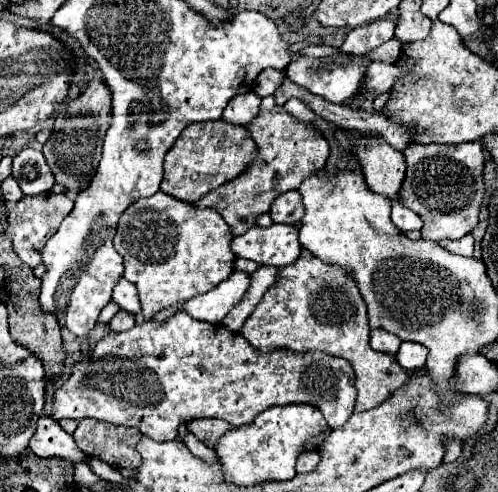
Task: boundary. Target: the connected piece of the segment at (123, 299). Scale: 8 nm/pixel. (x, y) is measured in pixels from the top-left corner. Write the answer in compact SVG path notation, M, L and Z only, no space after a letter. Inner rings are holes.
M120 279L116 283L116 287L112 289L112 301L118 303L122 309L134 313L134 315L140 313L140 301L136 297L136 287L126 279Z

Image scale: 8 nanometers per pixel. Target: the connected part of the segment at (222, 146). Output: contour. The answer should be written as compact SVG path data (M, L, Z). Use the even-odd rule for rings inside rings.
M224 119L192 123L180 133L172 149L166 153L160 191L176 199L196 203L214 187L224 185L226 181L232 181L240 173L244 173L248 163L252 163L256 157L258 149L256 143L250 139L246 127L226 123Z

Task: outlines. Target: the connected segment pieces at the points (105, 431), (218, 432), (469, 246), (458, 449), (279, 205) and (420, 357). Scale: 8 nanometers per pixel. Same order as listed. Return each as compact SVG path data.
M82 419L78 421L72 437L88 457L106 461L116 469L136 469L140 465L140 453L136 453L136 445L144 435L138 429L96 419Z
M196 419L196 421L188 423L188 431L212 449L216 447L216 441L224 433L228 433L228 429L232 429L232 425L228 425L226 421L220 421L220 419Z
M472 235L468 237L462 237L458 241L440 241L440 245L454 253L454 255L464 255L464 257L472 257L472 251L474 251L474 243L472 243Z
M446 441L446 455L444 455L444 465L452 465L460 455L462 455L462 443L460 441Z
M288 191L280 197L276 197L276 201L272 203L270 209L270 217L274 223L298 223L304 215L304 205L302 205L302 197L298 191Z
M403 341L396 359L404 369L414 371L414 369L420 369L426 363L426 355L428 355L428 349L424 349L424 345Z

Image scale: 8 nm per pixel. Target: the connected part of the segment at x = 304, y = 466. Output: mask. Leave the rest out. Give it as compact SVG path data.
M304 451L304 453L300 453L300 457L298 457L296 473L308 473L308 471L316 469L318 463L320 463L318 451Z

